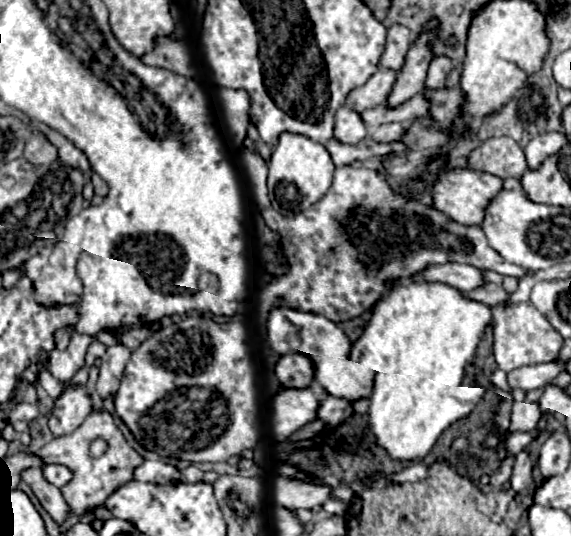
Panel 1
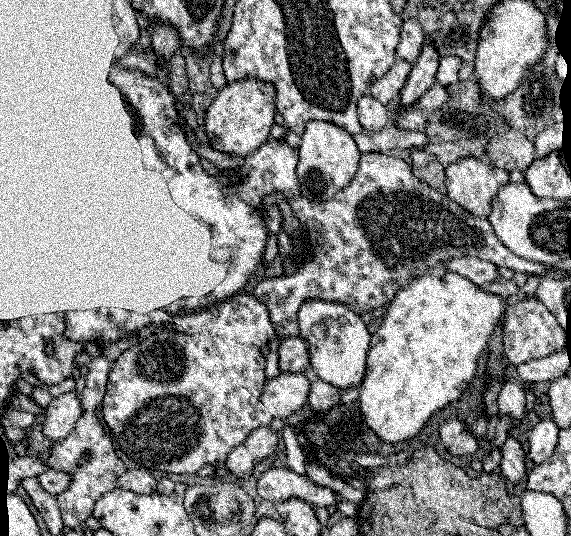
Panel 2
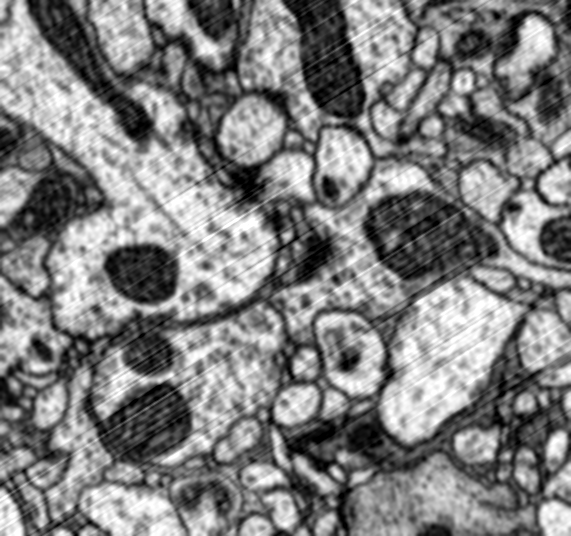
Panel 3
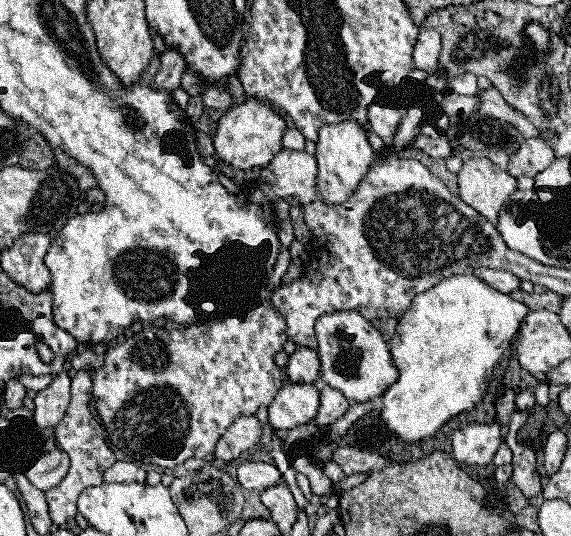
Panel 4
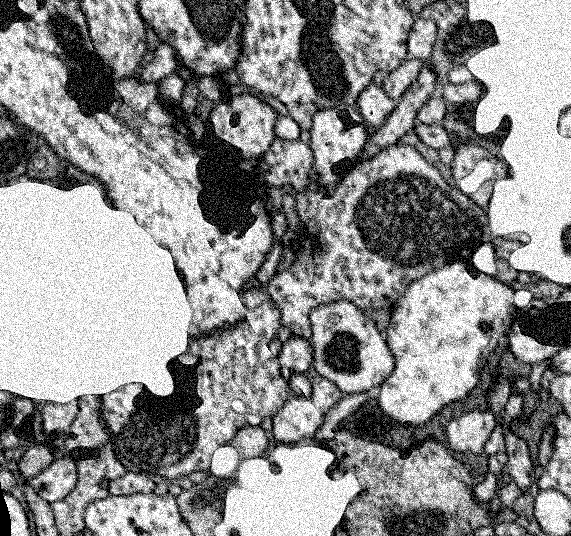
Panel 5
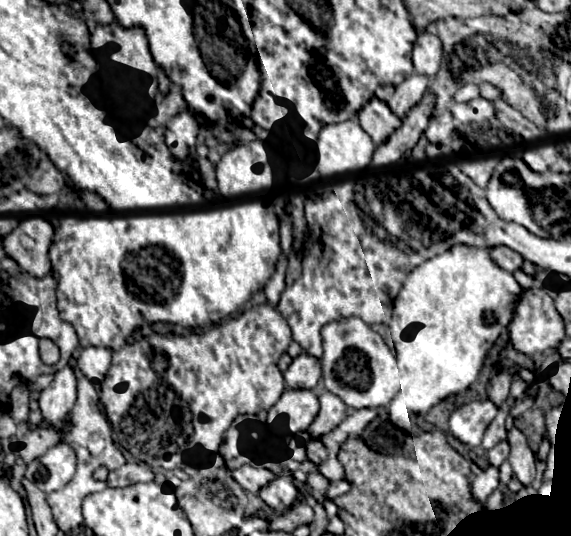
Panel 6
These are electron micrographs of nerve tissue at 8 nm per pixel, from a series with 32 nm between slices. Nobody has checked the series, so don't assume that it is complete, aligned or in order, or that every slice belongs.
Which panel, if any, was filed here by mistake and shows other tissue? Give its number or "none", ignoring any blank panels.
none

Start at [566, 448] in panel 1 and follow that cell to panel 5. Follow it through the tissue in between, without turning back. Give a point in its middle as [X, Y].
[547, 444]

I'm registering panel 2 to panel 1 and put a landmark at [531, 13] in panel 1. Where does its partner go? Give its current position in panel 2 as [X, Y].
[536, 7]

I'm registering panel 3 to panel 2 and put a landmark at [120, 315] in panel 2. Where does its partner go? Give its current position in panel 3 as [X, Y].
[106, 307]

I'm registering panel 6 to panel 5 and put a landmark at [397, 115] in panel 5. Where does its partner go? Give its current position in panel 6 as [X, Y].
[401, 135]

